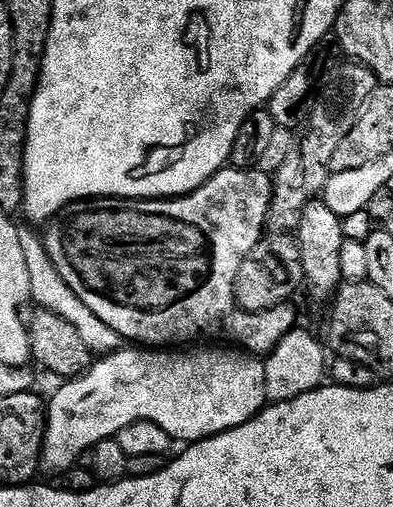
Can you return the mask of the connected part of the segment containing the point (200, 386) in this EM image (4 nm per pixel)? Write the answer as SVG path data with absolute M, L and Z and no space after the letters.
M119 348L99 357L86 373L63 381L54 399L48 402L41 473L57 476L70 470L76 466L83 451L94 448L100 444L100 440L115 437L124 428L137 422L151 422L164 428L164 432L168 432L175 443L193 444L223 434L255 418L268 402L264 380L265 361L238 348L198 349L202 348L186 348L183 354L177 354L179 351L174 348Z

